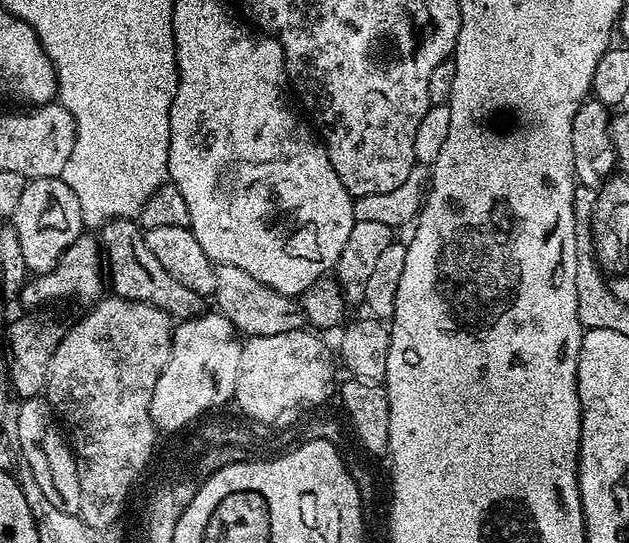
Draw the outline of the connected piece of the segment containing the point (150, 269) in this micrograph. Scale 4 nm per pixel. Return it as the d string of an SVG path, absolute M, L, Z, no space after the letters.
M110 219L100 228L100 251L108 268L108 287L113 294L128 301L140 301L160 309L171 320L189 319L195 314L198 299L195 288L176 281L156 256L148 249L148 241L141 226L134 219Z

